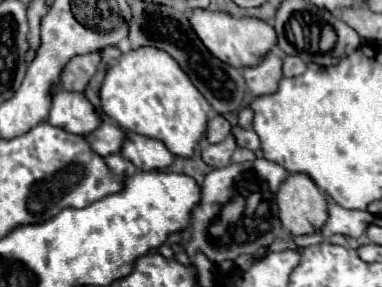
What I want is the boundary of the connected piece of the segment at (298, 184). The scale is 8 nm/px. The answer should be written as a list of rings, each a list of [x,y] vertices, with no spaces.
[[[301,172],[289,174],[277,190],[279,220],[295,236],[315,234],[327,220],[327,200],[317,184]]]

